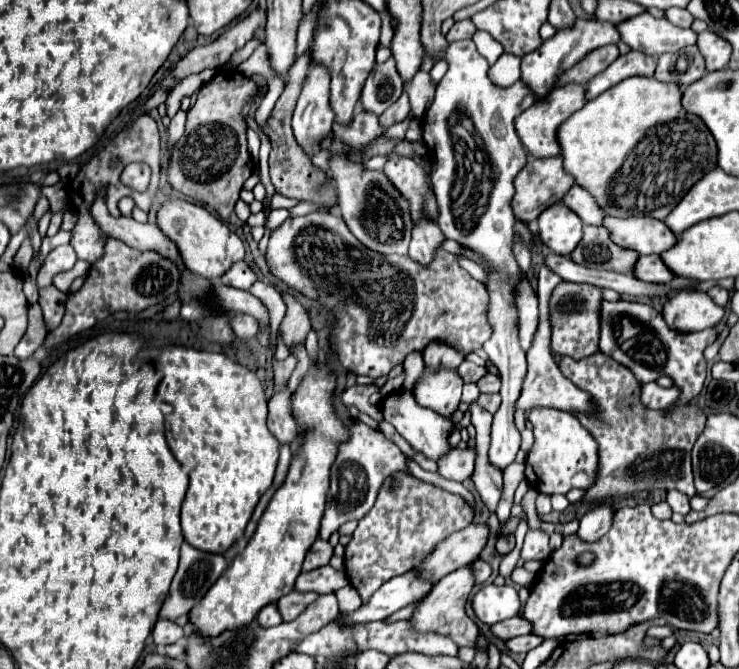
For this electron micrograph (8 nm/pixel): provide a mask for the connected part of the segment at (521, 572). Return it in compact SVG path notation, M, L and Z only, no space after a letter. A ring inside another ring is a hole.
M516 567L510 575L512 582L525 587L527 583L535 578L535 574L525 570L523 567Z

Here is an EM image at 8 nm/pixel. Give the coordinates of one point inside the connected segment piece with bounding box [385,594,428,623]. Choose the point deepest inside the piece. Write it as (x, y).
(406, 613)

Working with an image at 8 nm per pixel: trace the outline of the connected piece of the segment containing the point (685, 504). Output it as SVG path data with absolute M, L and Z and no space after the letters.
M669 490L665 500L667 500L667 504L671 506L671 510L673 510L673 512L679 512L679 514L687 514L687 512L691 510L691 506L689 506L689 498L687 498L685 494L677 492L677 490Z

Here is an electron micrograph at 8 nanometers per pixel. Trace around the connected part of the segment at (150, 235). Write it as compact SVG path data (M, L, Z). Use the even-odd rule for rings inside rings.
M97 198L93 202L89 214L103 234L123 240L125 244L139 250L157 250L159 254L169 254L177 262L175 244L167 240L165 234L161 234L161 230L157 230L157 224L139 224L133 218L113 218L103 198Z

